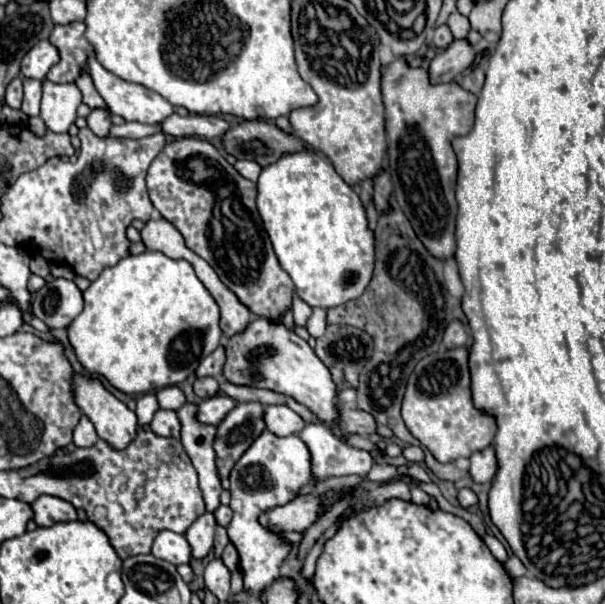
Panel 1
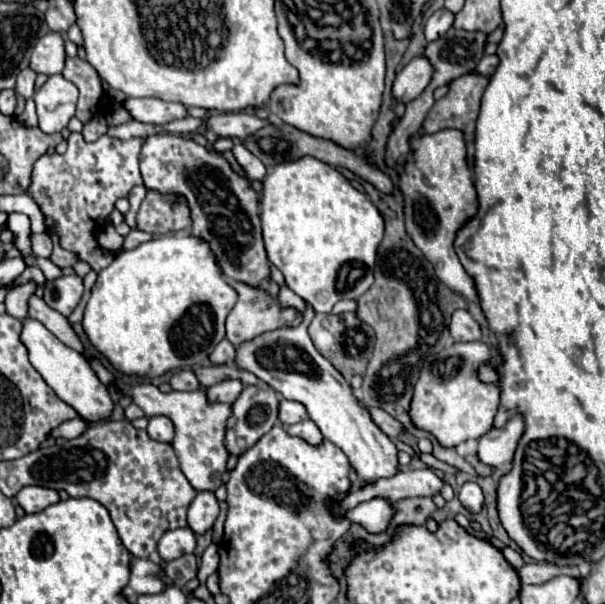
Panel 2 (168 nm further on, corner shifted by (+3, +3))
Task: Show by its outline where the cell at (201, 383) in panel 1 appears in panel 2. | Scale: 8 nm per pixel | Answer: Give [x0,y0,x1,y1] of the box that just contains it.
[170,370,198,390]

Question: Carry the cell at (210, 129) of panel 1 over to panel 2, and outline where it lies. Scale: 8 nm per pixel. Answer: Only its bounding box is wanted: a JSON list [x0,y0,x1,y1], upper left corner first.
[206,112,270,140]

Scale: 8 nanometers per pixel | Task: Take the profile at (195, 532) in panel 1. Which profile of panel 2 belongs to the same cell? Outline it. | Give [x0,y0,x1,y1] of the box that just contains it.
[188,492,218,534]

